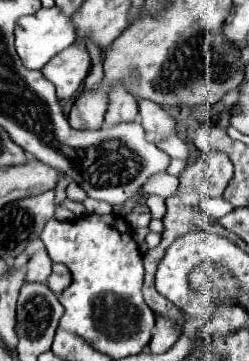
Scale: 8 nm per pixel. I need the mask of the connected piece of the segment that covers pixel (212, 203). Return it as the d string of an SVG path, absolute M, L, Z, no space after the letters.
M209 197L201 201L201 211L205 211L205 215L209 215L211 219L219 219L225 213L231 213L233 205L227 203L223 197Z

